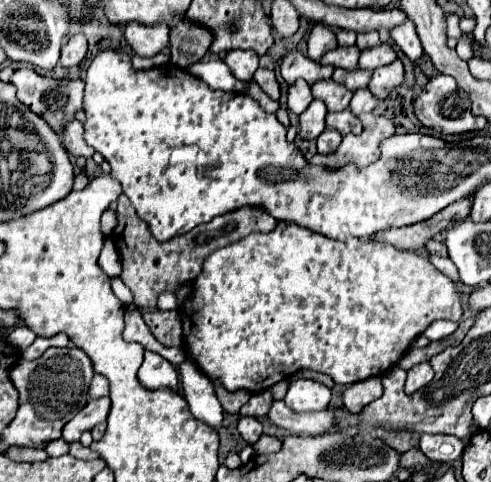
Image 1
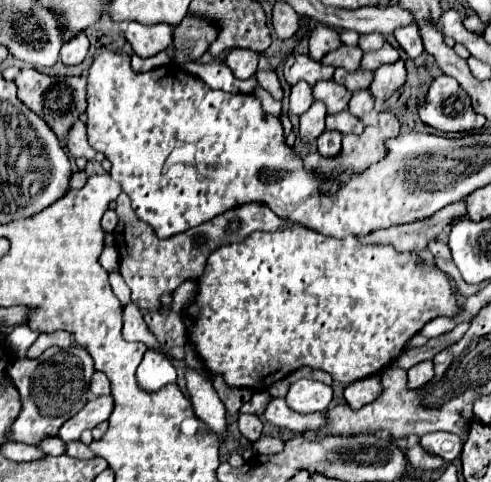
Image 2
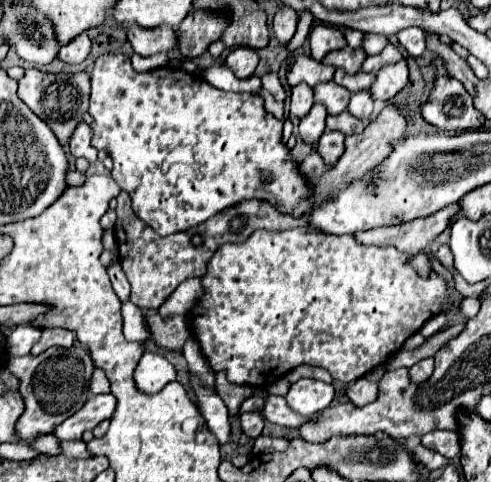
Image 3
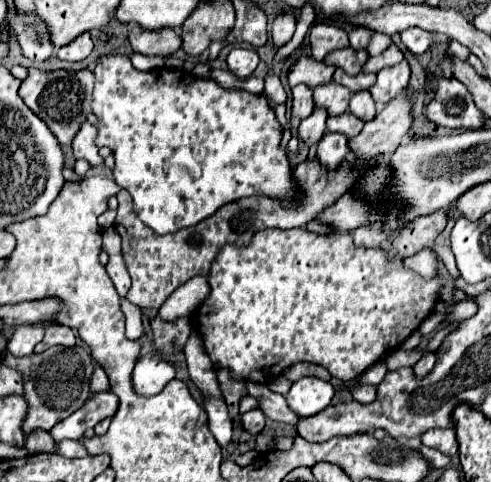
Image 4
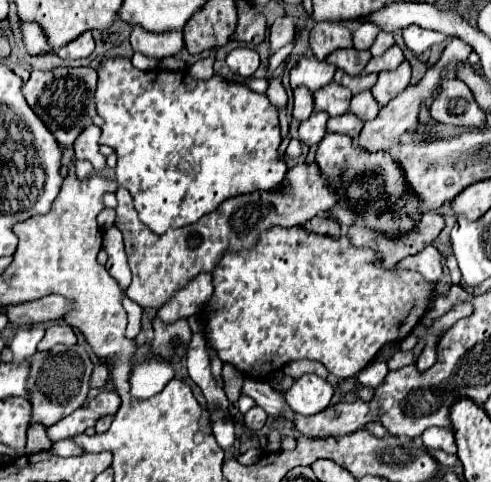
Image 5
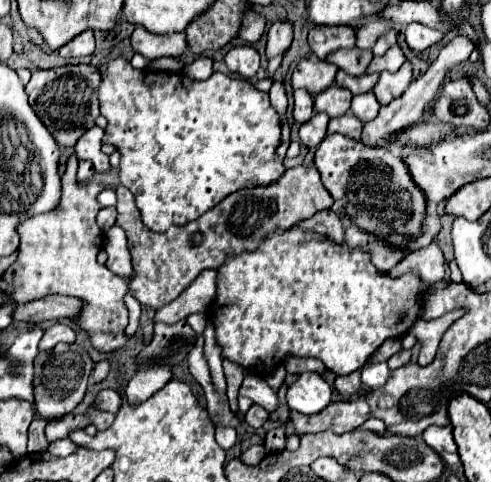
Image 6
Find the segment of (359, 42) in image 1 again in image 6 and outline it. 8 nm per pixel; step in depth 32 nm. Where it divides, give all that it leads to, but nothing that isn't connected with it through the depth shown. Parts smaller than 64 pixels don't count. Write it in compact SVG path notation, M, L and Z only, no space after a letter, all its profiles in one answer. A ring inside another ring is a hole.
M390 30L379 37L372 49L372 53L374 56L382 56L391 46L396 43L397 33L394 30Z

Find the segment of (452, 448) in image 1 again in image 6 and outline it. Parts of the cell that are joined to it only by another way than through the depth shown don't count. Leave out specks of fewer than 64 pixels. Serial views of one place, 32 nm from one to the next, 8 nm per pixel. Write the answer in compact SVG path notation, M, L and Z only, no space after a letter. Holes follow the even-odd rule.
M432 426L422 432L424 442L436 452L456 452L456 442L452 436L452 426Z

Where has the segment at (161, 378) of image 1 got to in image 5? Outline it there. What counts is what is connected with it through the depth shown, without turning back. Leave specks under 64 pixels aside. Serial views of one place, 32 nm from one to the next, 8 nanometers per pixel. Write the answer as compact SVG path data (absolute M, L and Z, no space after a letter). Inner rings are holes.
M146 358L144 362L136 364L130 376L130 392L132 396L154 396L162 392L162 388L174 378L174 370L168 362L158 358Z

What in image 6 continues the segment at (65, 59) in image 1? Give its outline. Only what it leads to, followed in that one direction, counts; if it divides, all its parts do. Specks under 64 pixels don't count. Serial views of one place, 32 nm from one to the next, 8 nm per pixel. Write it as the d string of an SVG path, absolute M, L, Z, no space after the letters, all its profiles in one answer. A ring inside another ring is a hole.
M86 30L82 32L80 36L76 36L76 40L70 40L68 44L64 44L60 50L58 50L60 56L90 56L94 54L94 36L92 36L92 30Z

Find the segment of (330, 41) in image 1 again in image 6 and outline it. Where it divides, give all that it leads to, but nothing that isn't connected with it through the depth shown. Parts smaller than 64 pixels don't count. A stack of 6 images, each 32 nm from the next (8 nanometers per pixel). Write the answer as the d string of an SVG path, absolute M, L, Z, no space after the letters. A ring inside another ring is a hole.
M312 26L308 34L312 52L324 60L330 52L340 48L354 48L354 30L348 26Z

